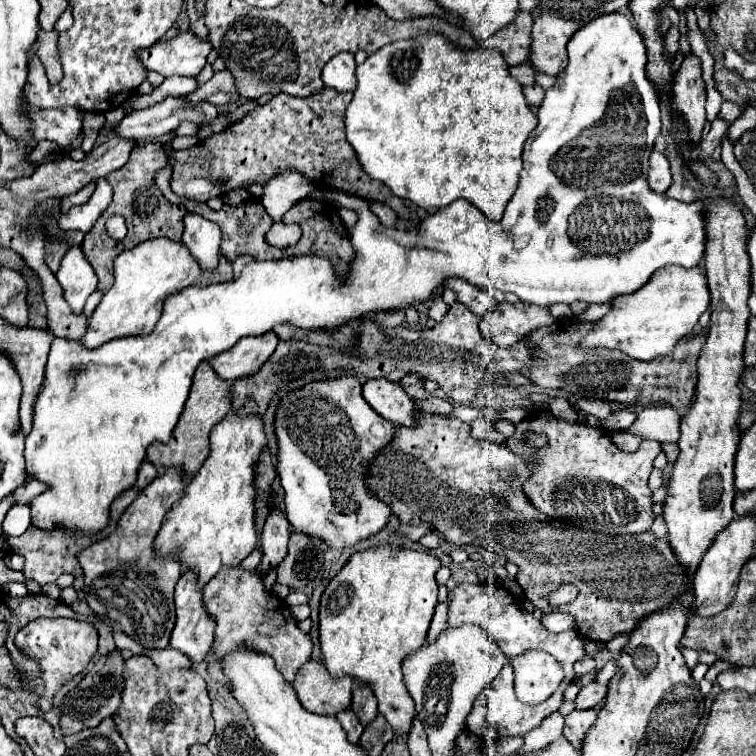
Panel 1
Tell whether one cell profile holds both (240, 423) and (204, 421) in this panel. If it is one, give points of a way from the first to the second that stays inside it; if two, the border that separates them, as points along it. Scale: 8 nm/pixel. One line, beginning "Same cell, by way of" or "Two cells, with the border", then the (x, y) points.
Two cells, with the border (205, 461), (210, 452), (210, 435), (213, 426), (216, 426), (218, 421), (224, 420), (225, 416), (228, 416), (229, 412), (232, 412), (234, 409)

